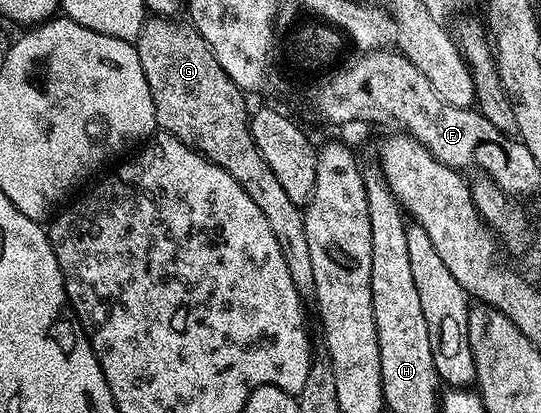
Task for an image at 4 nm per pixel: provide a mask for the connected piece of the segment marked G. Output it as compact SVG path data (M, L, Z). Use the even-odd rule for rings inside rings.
M154 16L147 19L146 25L140 30L136 47L140 66L144 70L144 78L148 78L148 86L152 94L152 102L156 106L156 122L158 128L167 136L174 136L189 148L199 152L216 166L228 170L240 186L244 186L244 194L260 206L264 218L268 218L268 226L272 226L272 234L276 234L276 242L280 242L280 254L284 254L284 262L288 262L288 272L292 274L292 282L296 282L296 290L302 295L303 301L314 300L314 275L312 274L312 257L308 251L308 234L304 230L304 212L284 191L284 186L276 182L276 174L268 170L268 162L256 150L256 142L250 133L251 113L246 112L246 100L241 88L220 70L220 62L216 62L216 54L204 42L204 38L195 30L194 25L178 18Z

